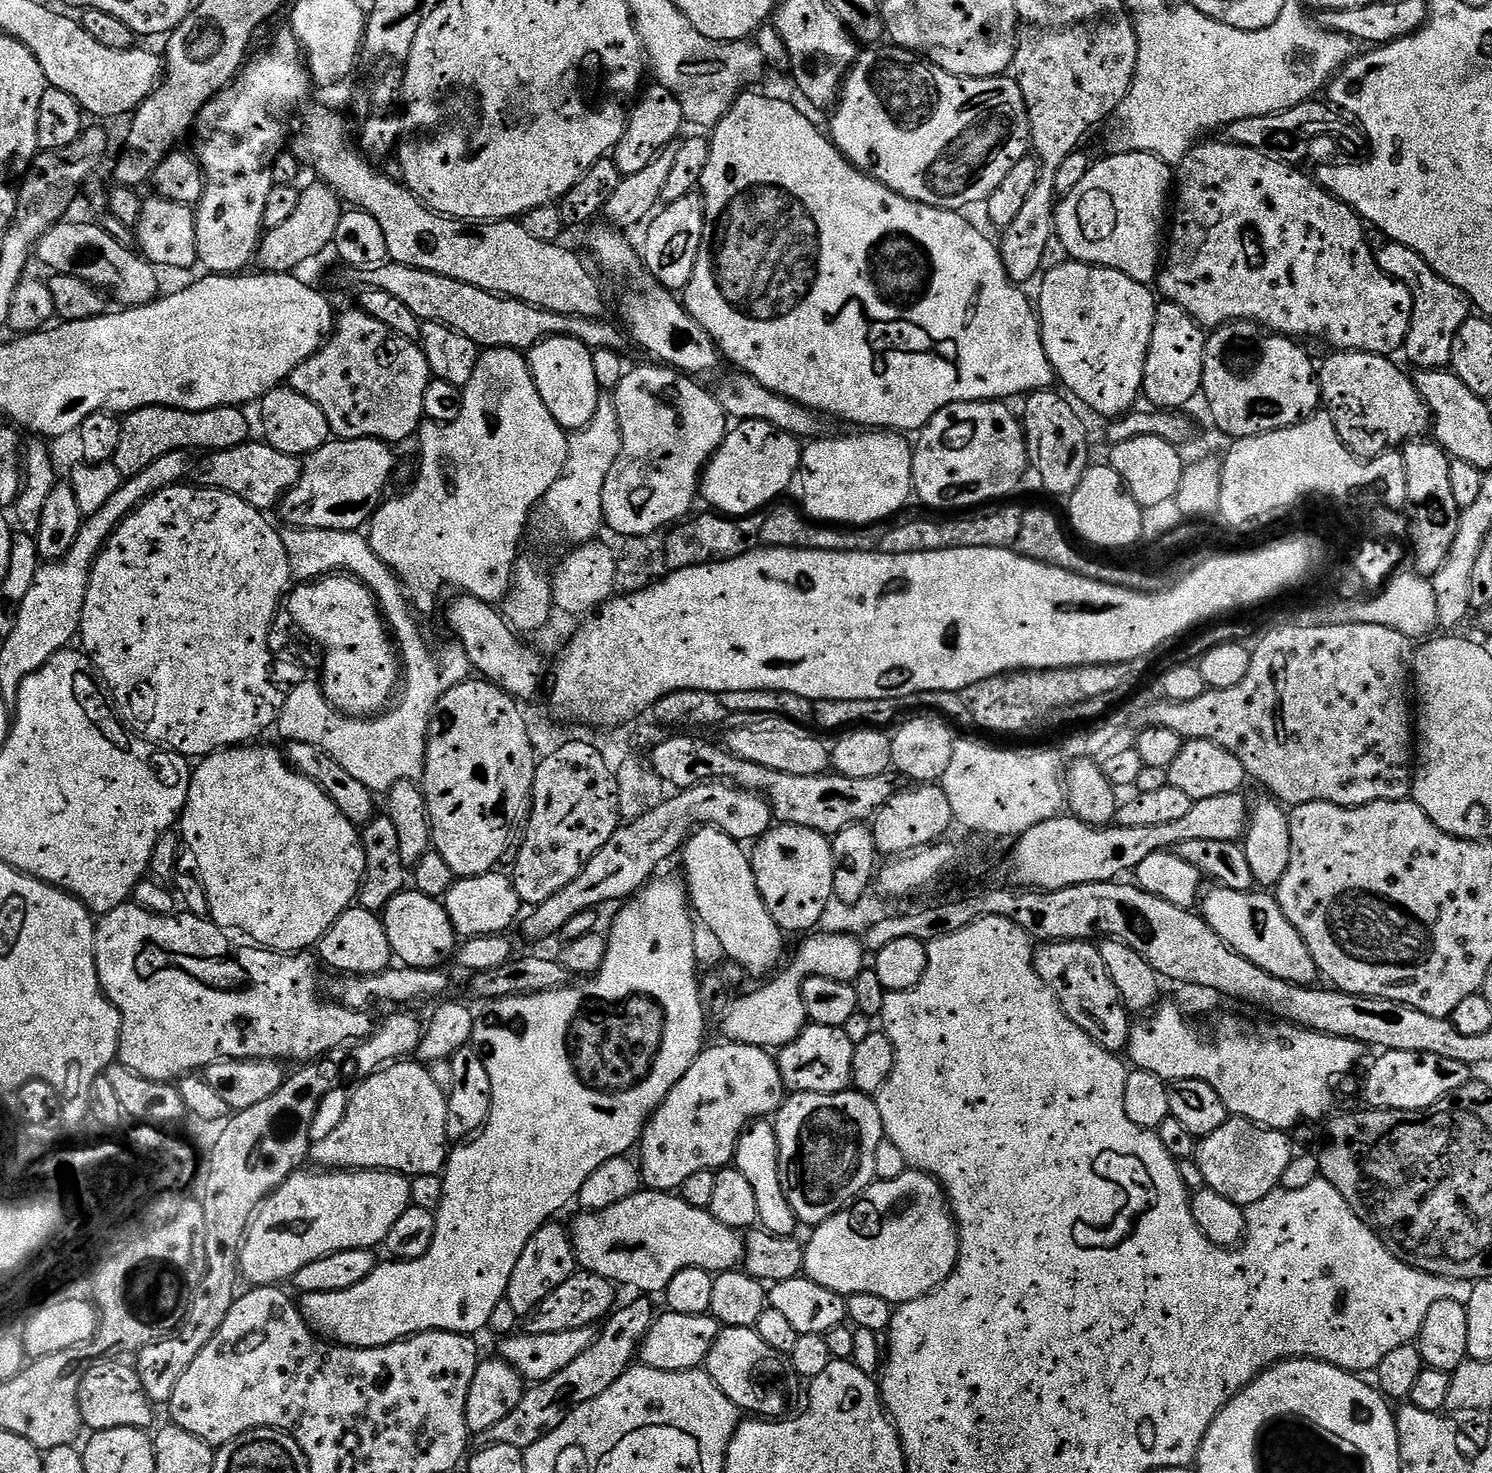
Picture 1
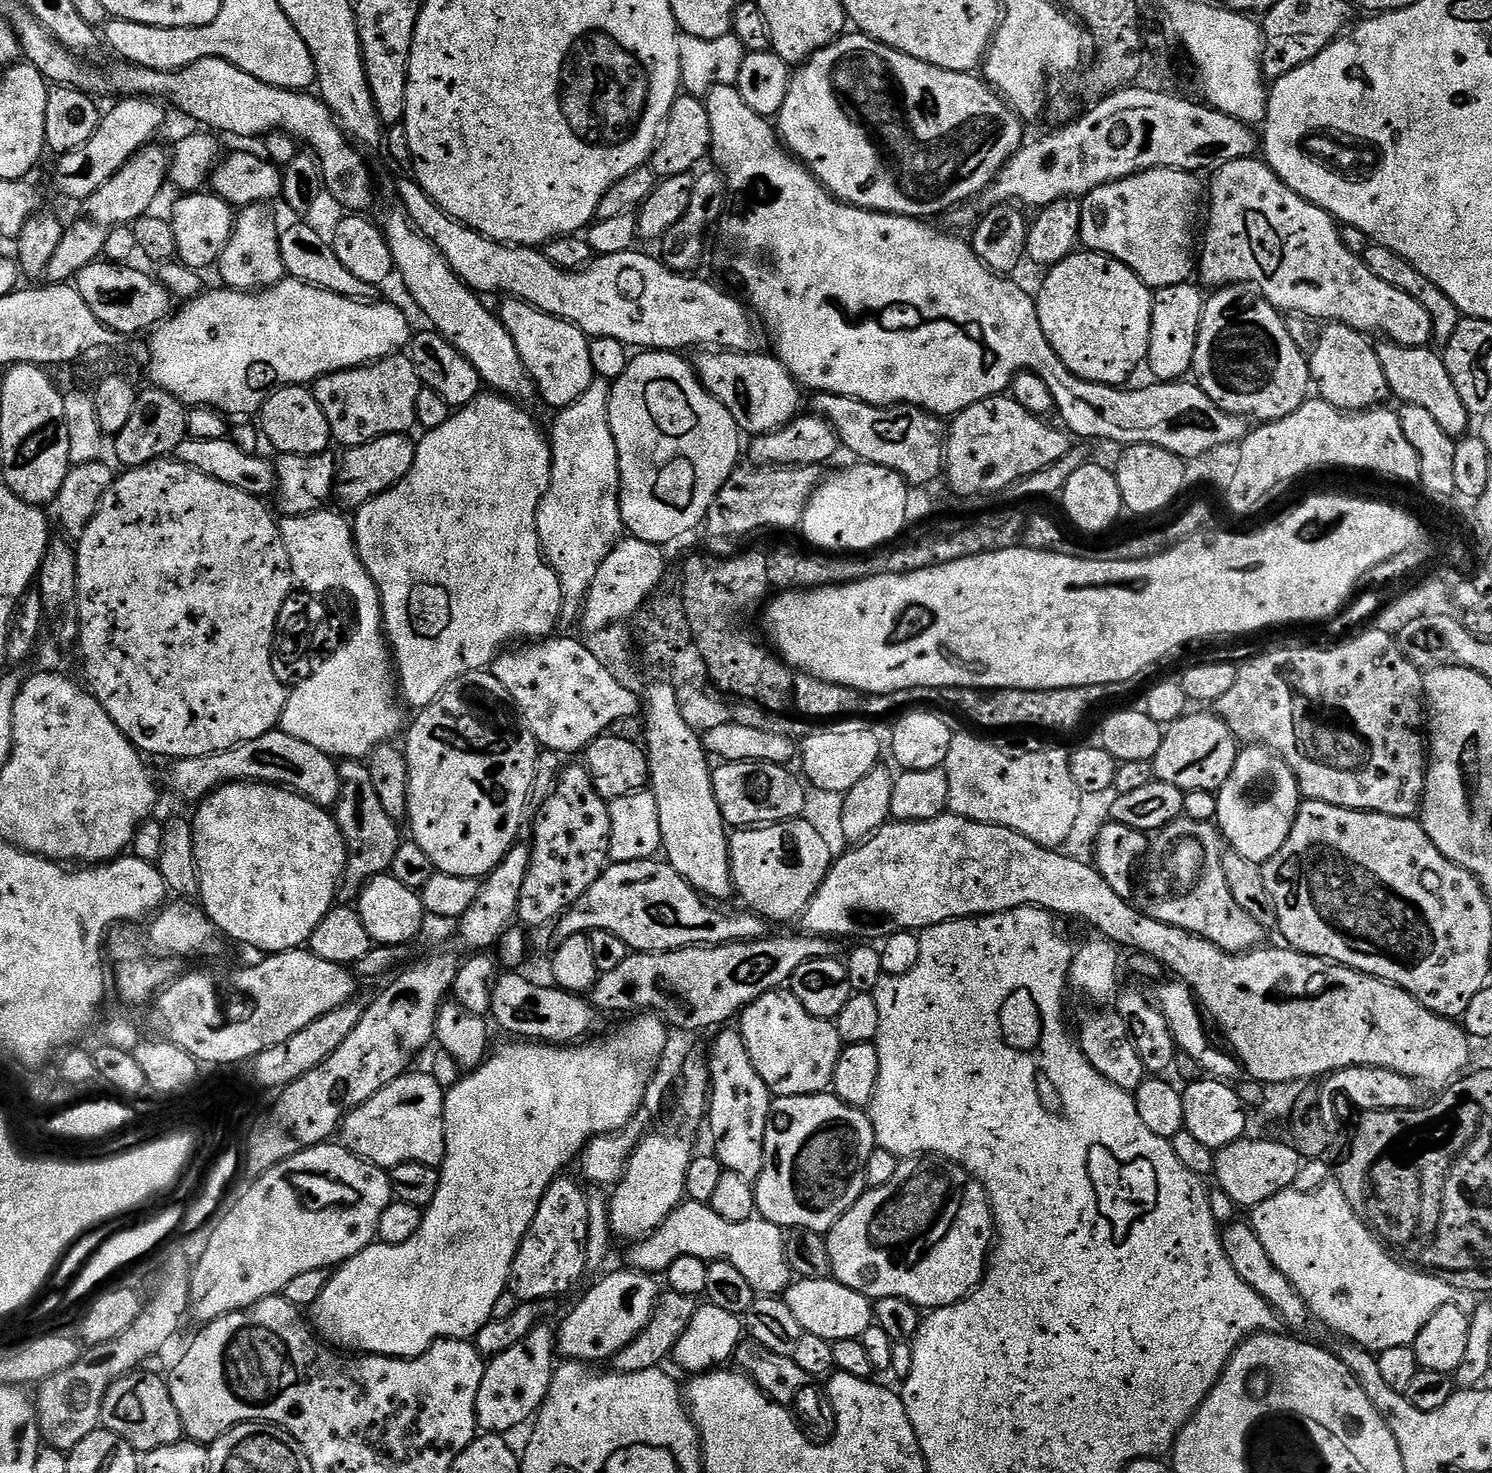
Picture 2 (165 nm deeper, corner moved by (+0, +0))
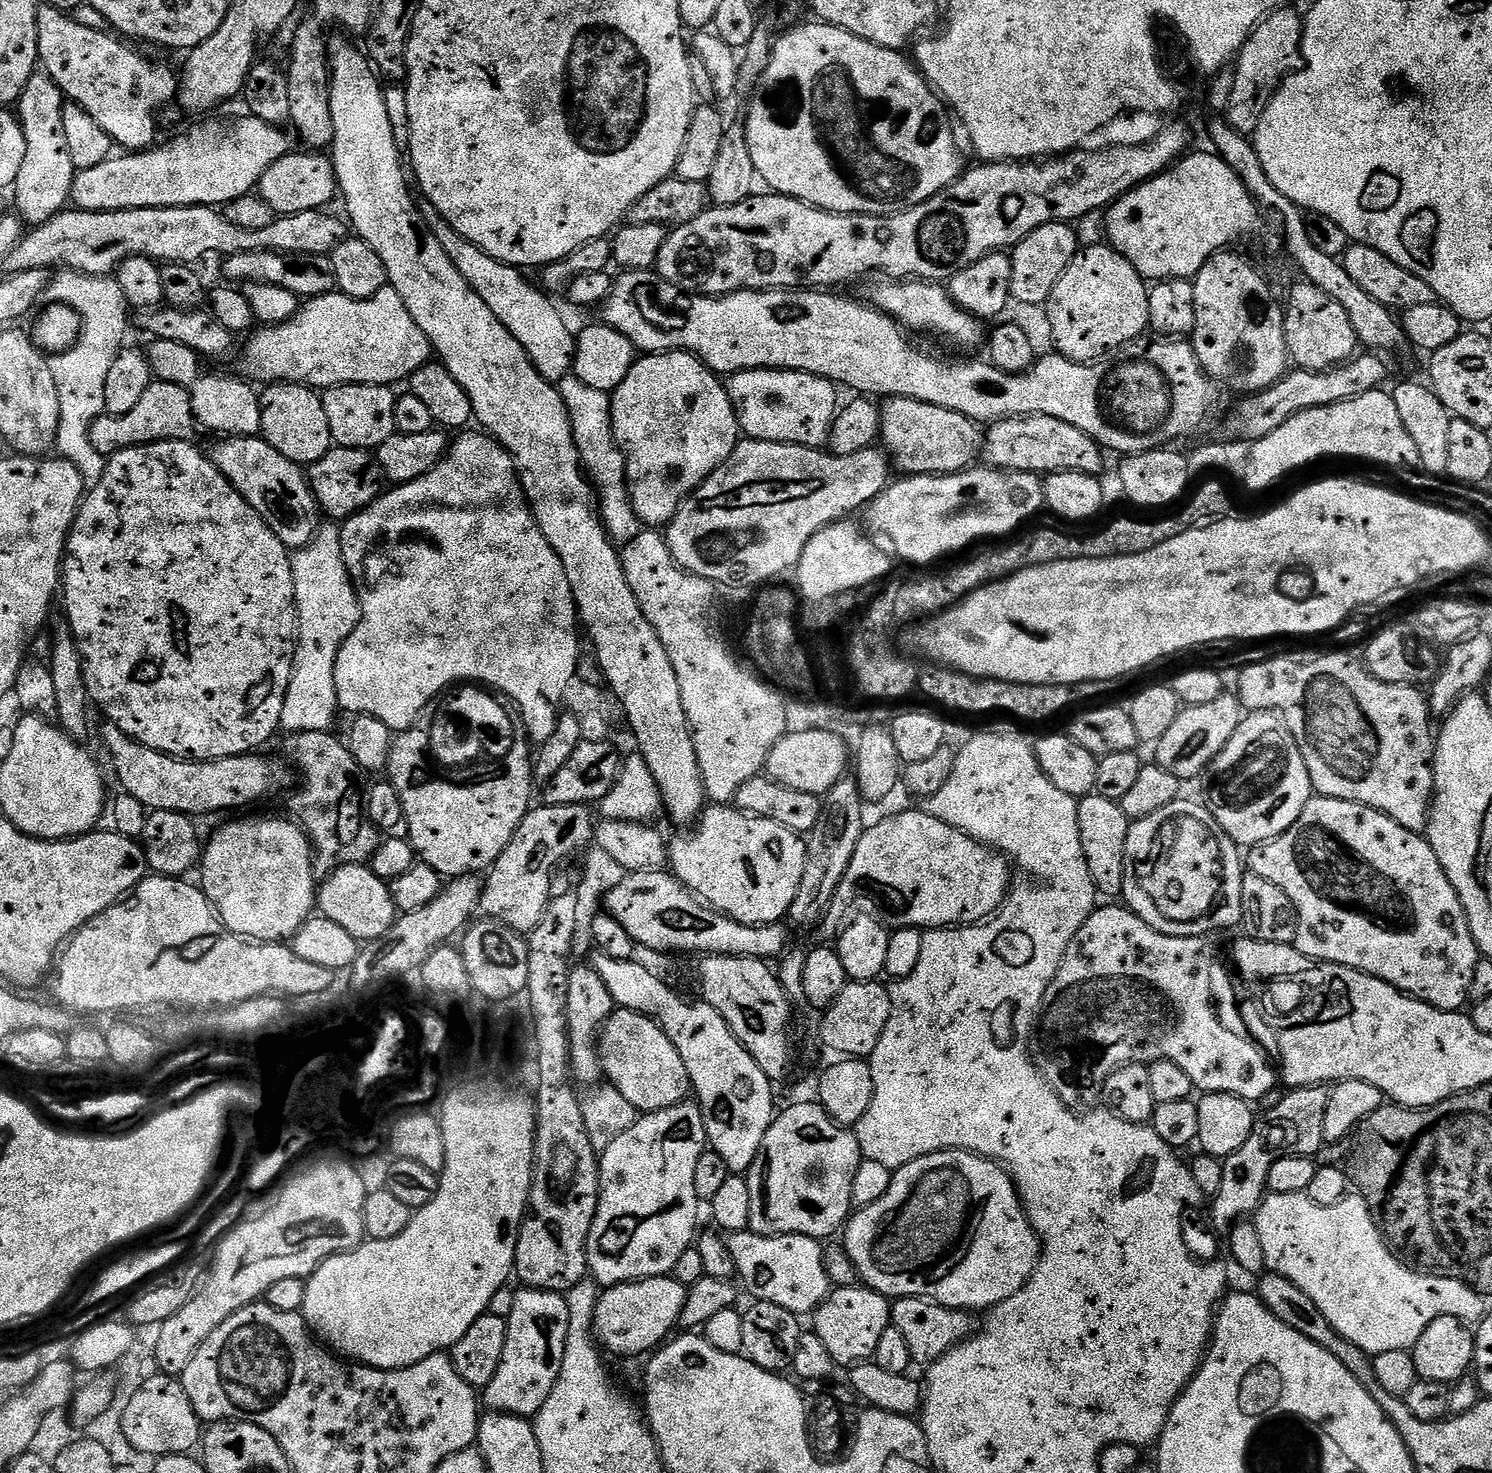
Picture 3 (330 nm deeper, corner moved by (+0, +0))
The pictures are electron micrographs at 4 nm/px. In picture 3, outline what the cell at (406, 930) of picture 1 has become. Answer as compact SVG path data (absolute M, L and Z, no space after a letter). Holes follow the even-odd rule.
M368 864L342 866L327 877L318 888L319 915L338 922L357 942L371 942L382 938L396 921L398 909L389 881L378 878Z

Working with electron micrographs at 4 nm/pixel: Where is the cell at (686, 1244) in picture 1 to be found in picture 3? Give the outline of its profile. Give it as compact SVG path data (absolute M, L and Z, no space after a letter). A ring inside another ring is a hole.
M751 1230L733 1232L727 1237L734 1254L736 1276L757 1301L769 1300L782 1310L797 1314L815 1313L834 1285L826 1272L824 1244L812 1236L759 1236Z

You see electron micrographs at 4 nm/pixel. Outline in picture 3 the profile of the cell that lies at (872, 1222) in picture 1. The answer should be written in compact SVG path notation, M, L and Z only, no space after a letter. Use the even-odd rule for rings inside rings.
M959 1150L926 1154L895 1169L890 1190L878 1202L851 1213L842 1232L842 1243L861 1281L875 1292L889 1298L922 1296L961 1310L991 1310L1018 1294L1034 1274L1042 1247L1007 1168L975 1152Z

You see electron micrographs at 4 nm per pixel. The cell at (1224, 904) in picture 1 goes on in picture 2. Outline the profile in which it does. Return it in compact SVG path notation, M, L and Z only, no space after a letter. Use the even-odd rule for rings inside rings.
M1181 818L1175 820L1173 824L1168 824L1165 828L1161 828L1159 832L1155 833L1154 839L1151 841L1148 852L1144 855L1142 872L1144 868L1144 904L1142 903L1143 911L1147 912L1149 916L1153 916L1158 922L1166 922L1170 926L1178 926L1182 930L1191 932L1193 936L1200 936L1204 940L1216 944L1223 952L1251 952L1265 943L1264 936L1266 930L1262 926L1258 926L1258 922L1254 922L1254 918L1250 918L1250 914L1246 914L1238 907L1238 902L1234 902L1234 894L1230 890L1230 886L1226 882L1226 874L1220 868L1220 861L1218 853L1222 848L1222 837L1218 831L1215 823L1207 820L1189 820Z

